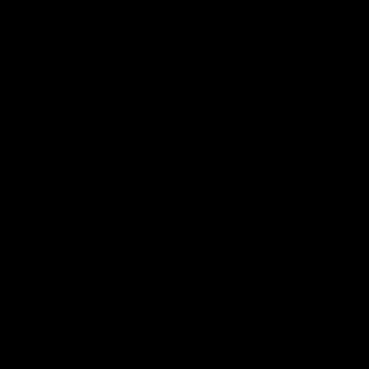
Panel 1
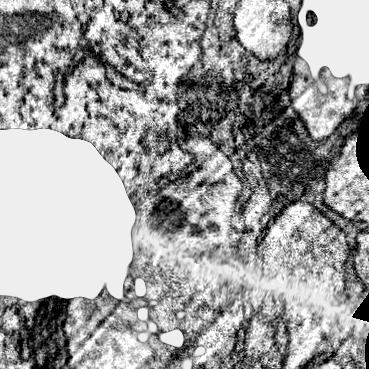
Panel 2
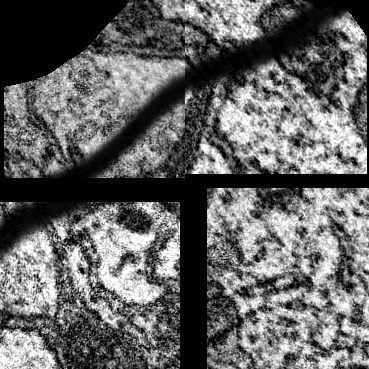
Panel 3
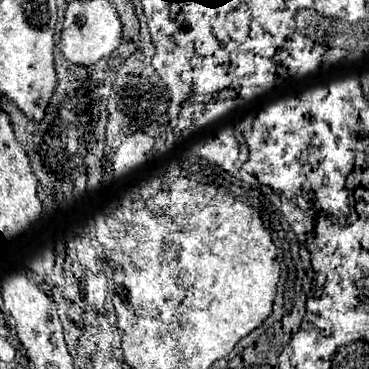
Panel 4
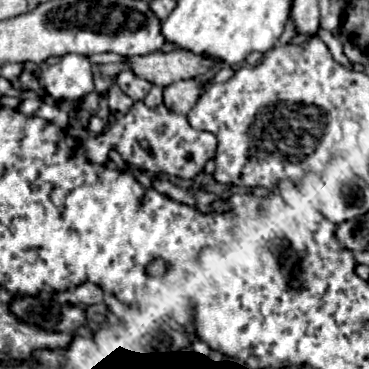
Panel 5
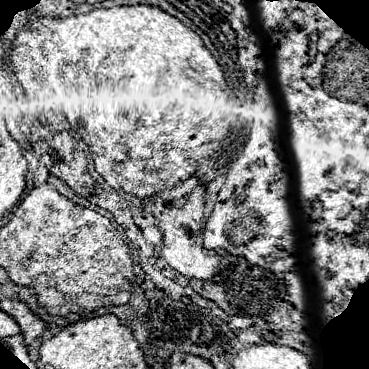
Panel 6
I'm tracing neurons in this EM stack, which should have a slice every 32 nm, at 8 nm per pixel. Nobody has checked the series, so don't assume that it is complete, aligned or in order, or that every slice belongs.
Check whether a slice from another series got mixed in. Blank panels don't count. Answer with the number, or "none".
5

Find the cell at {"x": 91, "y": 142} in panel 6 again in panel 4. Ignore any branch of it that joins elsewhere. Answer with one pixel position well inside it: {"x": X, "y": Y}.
{"x": 192, "y": 265}

